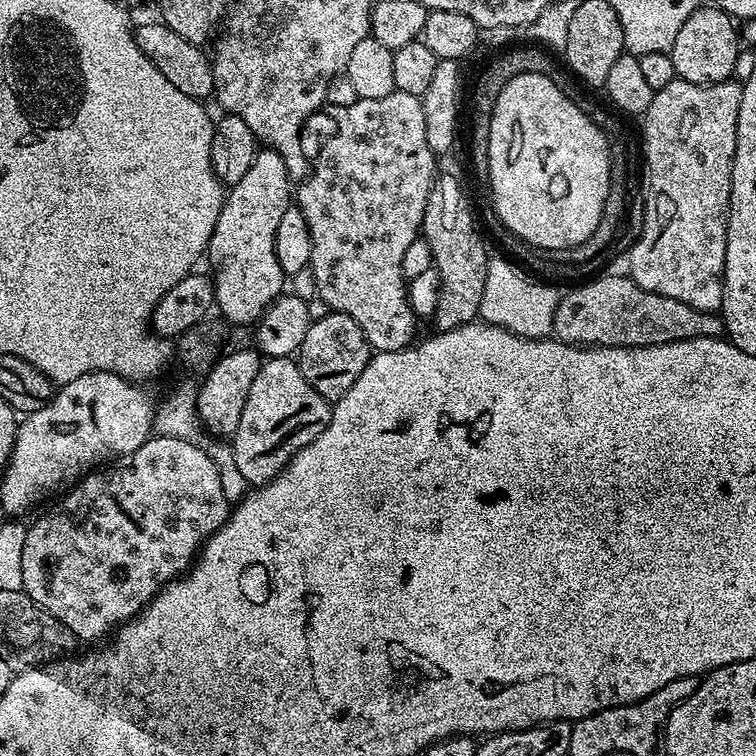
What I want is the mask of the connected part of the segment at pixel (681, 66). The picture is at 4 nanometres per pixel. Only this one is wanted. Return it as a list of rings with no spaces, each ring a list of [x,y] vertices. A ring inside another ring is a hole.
[[[696,8],[683,23],[670,51],[677,77],[695,84],[717,84],[729,79],[734,70],[734,62],[742,50],[742,40],[735,26],[733,17],[720,8]]]

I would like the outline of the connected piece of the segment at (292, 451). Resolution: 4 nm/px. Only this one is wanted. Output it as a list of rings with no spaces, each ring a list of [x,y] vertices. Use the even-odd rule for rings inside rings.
[[[287,356],[265,359],[258,370],[258,378],[246,394],[242,418],[230,438],[234,462],[249,486],[269,484],[284,465],[289,464],[332,421],[332,404],[302,374],[299,363]]]

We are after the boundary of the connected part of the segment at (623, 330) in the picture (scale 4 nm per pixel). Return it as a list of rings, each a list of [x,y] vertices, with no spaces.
[[[623,275],[600,276],[597,280],[588,280],[585,284],[570,289],[568,293],[565,291],[554,310],[551,335],[563,344],[597,348],[645,348],[690,338],[702,338],[703,336],[720,338],[725,335],[723,319],[717,313],[694,310],[694,306],[686,306],[686,302],[678,302],[678,298],[666,298],[650,290],[642,290],[642,286],[633,282],[631,275]]]

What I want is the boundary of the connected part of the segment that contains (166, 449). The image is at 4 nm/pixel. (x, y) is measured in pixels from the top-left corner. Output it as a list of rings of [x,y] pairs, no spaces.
[[[153,434],[148,437],[145,444],[138,446],[138,450],[134,450],[134,454],[121,456],[115,462],[87,473],[75,487],[65,491],[55,501],[57,504],[49,512],[42,513],[33,524],[27,525],[26,542],[22,542],[22,591],[38,606],[49,611],[54,618],[58,618],[63,626],[68,627],[77,641],[100,640],[104,635],[107,637],[124,621],[136,616],[159,594],[164,585],[183,576],[192,567],[192,562],[196,559],[202,545],[228,520],[230,501],[226,498],[226,490],[222,490],[222,478],[218,478],[218,468],[214,466],[207,447],[199,448],[200,446],[199,443],[190,440]]]

